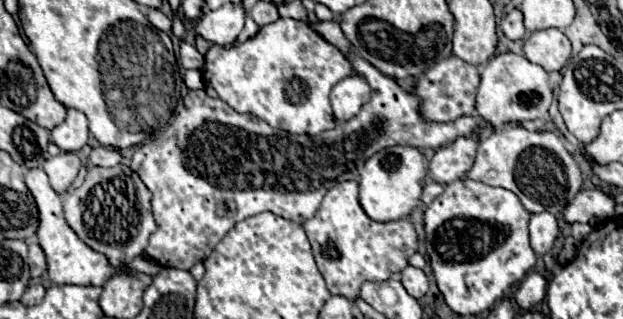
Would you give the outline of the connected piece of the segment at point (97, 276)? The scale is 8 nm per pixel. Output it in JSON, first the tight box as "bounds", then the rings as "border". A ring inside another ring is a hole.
{"bounds":[24,169,118,285],"border":[[[28,169],[24,173],[26,177],[26,185],[32,191],[36,205],[38,205],[38,243],[46,253],[46,261],[48,261],[48,277],[52,283],[56,285],[104,285],[112,275],[118,273],[116,267],[112,267],[108,263],[108,259],[104,259],[104,255],[100,255],[98,251],[92,251],[74,231],[72,227],[68,227],[64,213],[62,213],[62,199],[60,195],[50,187],[48,177],[42,169]]]}

